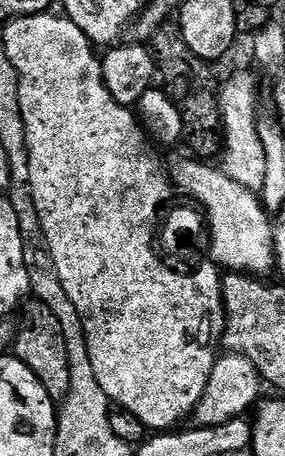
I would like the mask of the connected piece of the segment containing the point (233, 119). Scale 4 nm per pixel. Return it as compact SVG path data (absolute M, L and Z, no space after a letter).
M240 71L228 84L223 84L220 96L220 121L224 135L224 174L238 185L260 193L266 180L267 157L260 130L262 123L256 120L256 79L248 71Z

